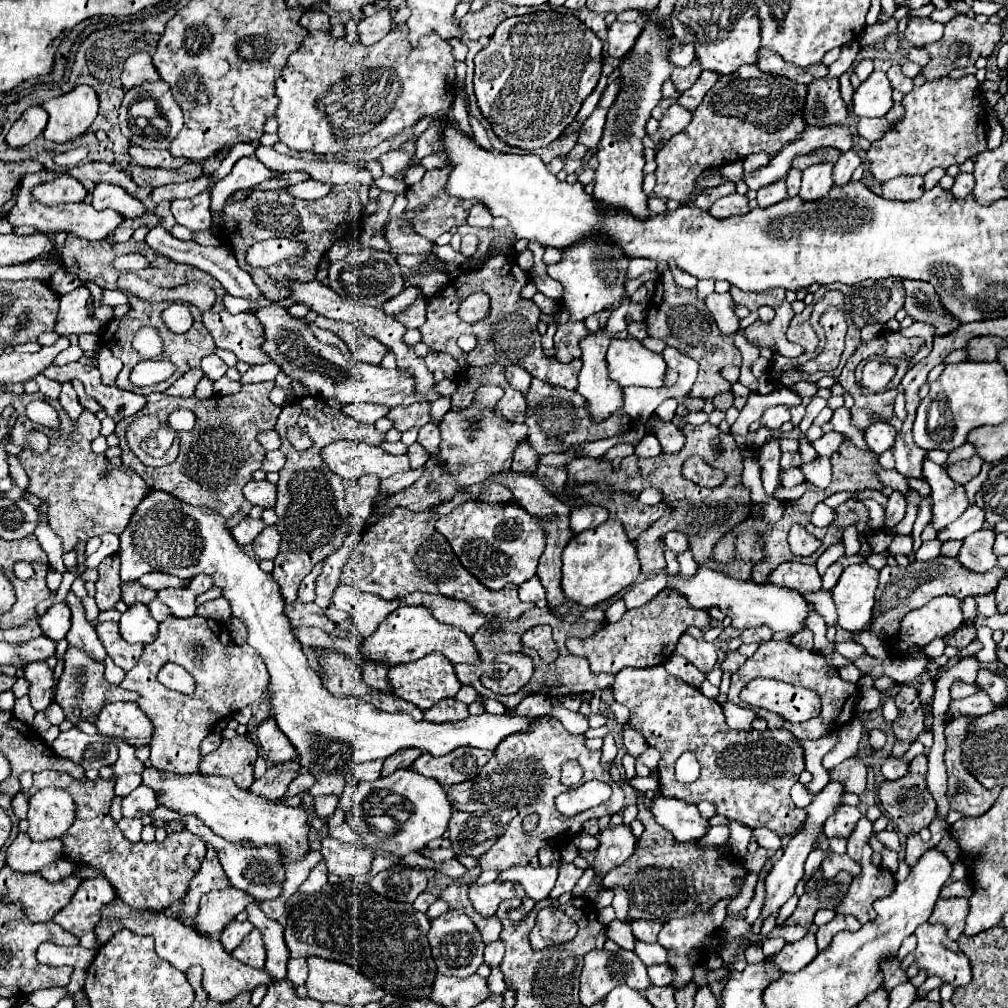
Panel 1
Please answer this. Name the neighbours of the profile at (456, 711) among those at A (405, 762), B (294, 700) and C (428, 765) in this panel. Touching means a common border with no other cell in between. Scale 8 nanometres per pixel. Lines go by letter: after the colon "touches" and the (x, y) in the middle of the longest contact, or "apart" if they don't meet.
A: apart
B: touches (446, 722)
C: apart

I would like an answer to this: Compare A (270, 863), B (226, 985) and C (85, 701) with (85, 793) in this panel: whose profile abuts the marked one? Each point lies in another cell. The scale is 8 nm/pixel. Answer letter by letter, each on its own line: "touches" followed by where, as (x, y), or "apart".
A: touches (195, 834)
B: touches (137, 908)
C: apart

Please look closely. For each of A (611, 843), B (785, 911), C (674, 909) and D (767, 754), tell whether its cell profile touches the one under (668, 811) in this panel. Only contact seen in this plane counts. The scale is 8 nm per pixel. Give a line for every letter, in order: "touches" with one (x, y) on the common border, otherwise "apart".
A: apart
B: apart
C: touches (665, 828)
D: touches (676, 798)

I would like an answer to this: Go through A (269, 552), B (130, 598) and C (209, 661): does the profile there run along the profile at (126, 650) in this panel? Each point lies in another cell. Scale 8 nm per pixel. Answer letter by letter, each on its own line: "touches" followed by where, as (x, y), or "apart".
A: apart
B: apart
C: touches (138, 660)

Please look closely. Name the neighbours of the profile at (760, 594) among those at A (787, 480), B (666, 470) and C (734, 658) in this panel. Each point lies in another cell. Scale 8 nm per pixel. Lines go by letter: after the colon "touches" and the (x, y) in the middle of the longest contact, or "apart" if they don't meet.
A: apart
B: touches (724, 572)
C: apart

